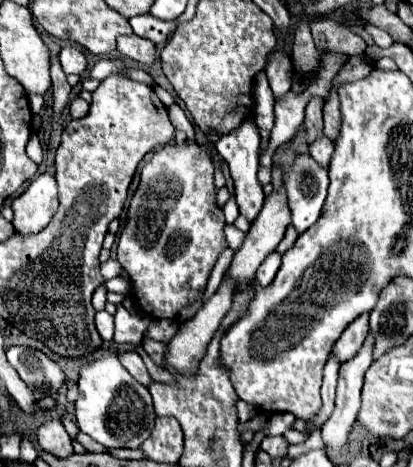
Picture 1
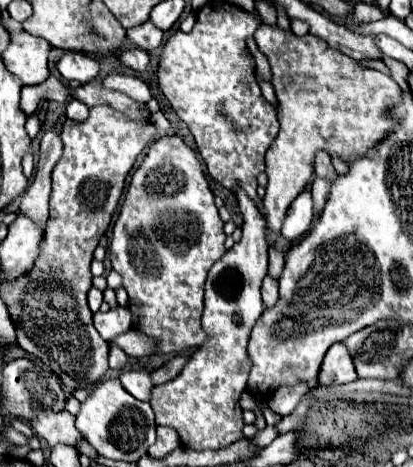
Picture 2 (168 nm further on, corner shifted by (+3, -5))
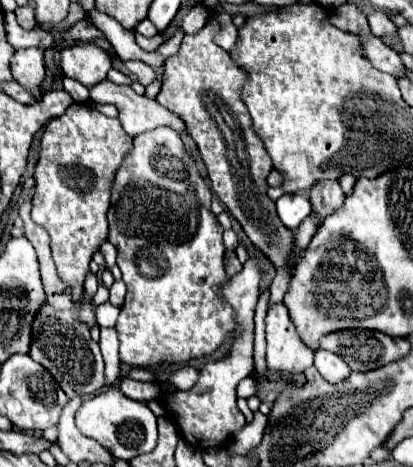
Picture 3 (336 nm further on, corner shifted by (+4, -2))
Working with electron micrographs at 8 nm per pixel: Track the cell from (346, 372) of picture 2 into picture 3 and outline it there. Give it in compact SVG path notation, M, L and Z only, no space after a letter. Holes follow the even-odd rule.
M318 350L316 356L314 356L314 366L316 370L320 372L320 376L326 380L326 382L342 382L348 378L348 374L352 372L348 368L348 364L336 356L334 352L328 352L328 350Z

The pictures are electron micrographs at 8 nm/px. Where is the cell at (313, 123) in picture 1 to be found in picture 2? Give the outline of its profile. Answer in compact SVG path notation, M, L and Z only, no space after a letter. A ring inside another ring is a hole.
M321 151L321 153L317 155L317 161L315 161L315 175L327 179L329 183L333 183L333 181L337 179L337 173L335 173L335 169L333 169L333 165L331 165L331 159L329 159L329 155L327 155L325 151Z

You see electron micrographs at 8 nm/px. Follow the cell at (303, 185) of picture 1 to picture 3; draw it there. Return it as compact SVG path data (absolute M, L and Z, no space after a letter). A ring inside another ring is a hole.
M292 194L292 196L280 196L276 200L276 210L282 224L288 230L296 230L300 222L310 214L312 206L310 206L310 200L304 198L302 194Z

